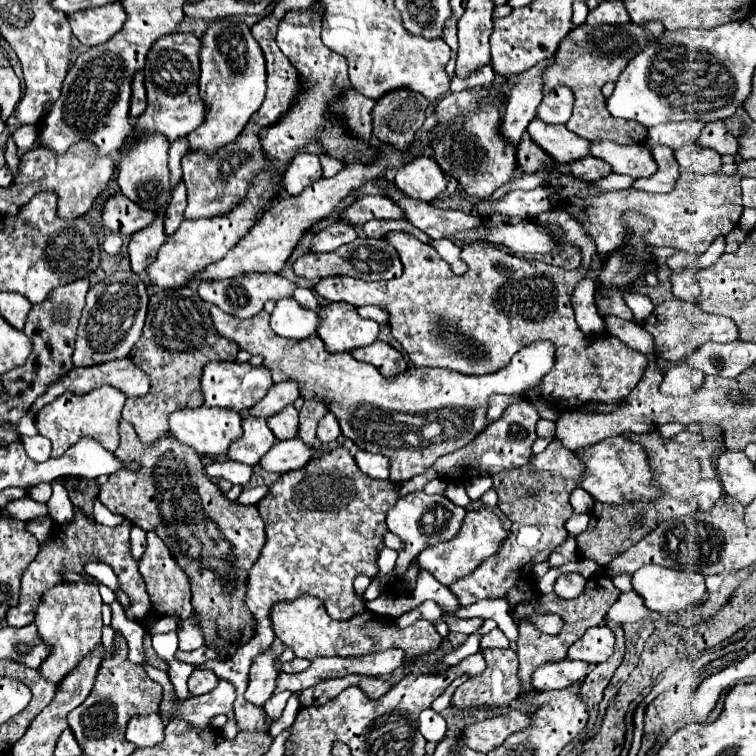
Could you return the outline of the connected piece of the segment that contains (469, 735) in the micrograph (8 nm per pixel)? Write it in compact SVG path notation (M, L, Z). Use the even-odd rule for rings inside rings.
M510 710L508 714L486 718L474 724L468 724L460 730L460 738L476 750L476 752L490 752L498 748L510 734L528 730L532 726L532 714L524 710Z

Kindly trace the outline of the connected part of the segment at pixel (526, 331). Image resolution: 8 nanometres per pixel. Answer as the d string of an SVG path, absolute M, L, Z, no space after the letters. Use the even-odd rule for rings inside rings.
M392 232L392 236L384 236L384 242L392 244L400 256L404 266L400 278L368 282L350 276L331 276L322 278L316 290L328 302L348 302L354 306L374 304L384 308L392 336L408 352L414 366L440 366L462 374L492 374L506 368L522 346L534 340L552 340L556 344L556 366L544 376L540 394L552 404L558 404L558 410L562 410L562 404L574 410L590 400L612 404L614 400L626 398L640 382L648 366L646 356L626 348L626 344L608 332L592 342L586 342L586 336L580 332L570 296L586 276L582 268L564 270L472 242L461 250L468 272L456 276L430 244L414 236ZM454 332L464 338L464 350L444 344ZM468 340L474 340L476 348L468 346Z

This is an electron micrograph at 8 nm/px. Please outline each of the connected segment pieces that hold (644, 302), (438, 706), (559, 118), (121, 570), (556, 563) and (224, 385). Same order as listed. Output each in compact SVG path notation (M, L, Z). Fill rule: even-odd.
M626 294L624 300L626 300L628 308L630 308L632 314L634 314L634 322L636 322L638 326L644 326L644 320L646 320L646 318L650 316L650 312L654 310L650 298L646 298L646 296L642 296L642 294Z
M466 675L460 676L460 678L457 678L452 682L452 684L446 689L446 692L439 696L431 705L431 708L440 713L446 708L450 706L451 698L455 692L455 690L463 684L466 680L468 680L468 677Z
M556 88L546 94L536 110L536 118L548 124L566 124L574 106L574 96L570 88Z
M74 508L74 520L68 524L56 524L52 528L52 532L46 536L38 556L30 562L30 566L24 570L22 574L22 594L20 594L20 602L18 606L10 608L6 614L6 622L8 626L28 626L34 622L34 612L40 604L40 596L44 592L48 592L48 588L54 588L56 584L66 582L64 580L64 572L84 572L84 566L88 562L104 562L108 564L114 574L118 576L118 582L122 592L126 592L126 596L130 598L128 608L124 608L124 614L128 620L134 622L144 622L144 618L150 616L152 612L152 604L144 586L144 578L138 572L138 562L132 558L130 554L130 542L128 542L128 534L130 534L132 522L128 518L122 520L122 524L110 528L110 526L102 526L96 520L84 516L84 512L80 512L78 508Z
M568 536L548 558L550 568L560 568L570 560L576 560L578 552L576 552L576 536Z
M210 362L204 366L202 372L202 394L206 406L218 406L228 408L234 412L248 410L256 406L272 386L272 376L268 368L264 366L252 366L252 364L238 364L238 362Z

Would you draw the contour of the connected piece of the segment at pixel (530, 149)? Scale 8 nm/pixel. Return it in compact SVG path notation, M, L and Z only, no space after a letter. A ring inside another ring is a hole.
M530 136L522 138L516 146L516 160L524 174L546 172L546 182L542 184L550 192L550 202L556 210L566 210L574 220L578 220L588 238L594 240L596 254L604 256L614 248L624 244L624 228L620 224L620 212L638 210L654 218L654 244L652 246L672 246L684 252L706 252L712 240L720 234L728 234L740 220L742 214L742 194L740 194L740 178L736 176L700 176L684 172L676 182L674 190L668 194L650 194L636 188L610 190L610 192L594 192L586 199L578 198L580 192L594 188L594 182L586 182L572 174L562 174L556 170L558 162L548 156Z

